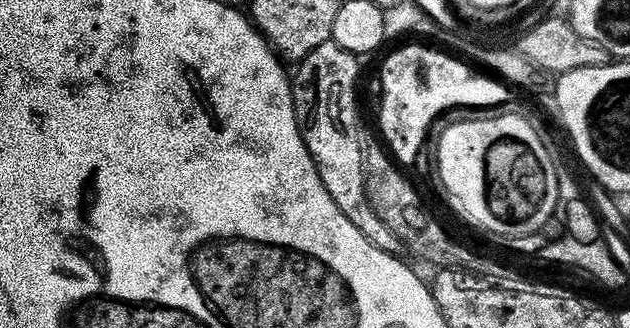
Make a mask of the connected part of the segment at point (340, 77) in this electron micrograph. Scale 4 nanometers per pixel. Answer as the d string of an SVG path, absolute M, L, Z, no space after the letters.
M328 41L317 45L317 49L310 51L303 59L298 60L296 71L293 71L291 79L291 96L293 97L293 109L295 120L303 133L303 140L309 149L309 157L313 157L313 165L321 177L321 185L325 185L325 193L333 197L333 205L345 213L350 223L365 236L365 241L377 245L390 255L402 256L405 251L405 244L401 242L389 229L377 213L373 213L373 205L369 205L369 197L365 189L365 173L363 172L363 144L364 140L359 139L359 111L355 108L355 78L359 75L360 60L349 54L341 45L334 41Z

